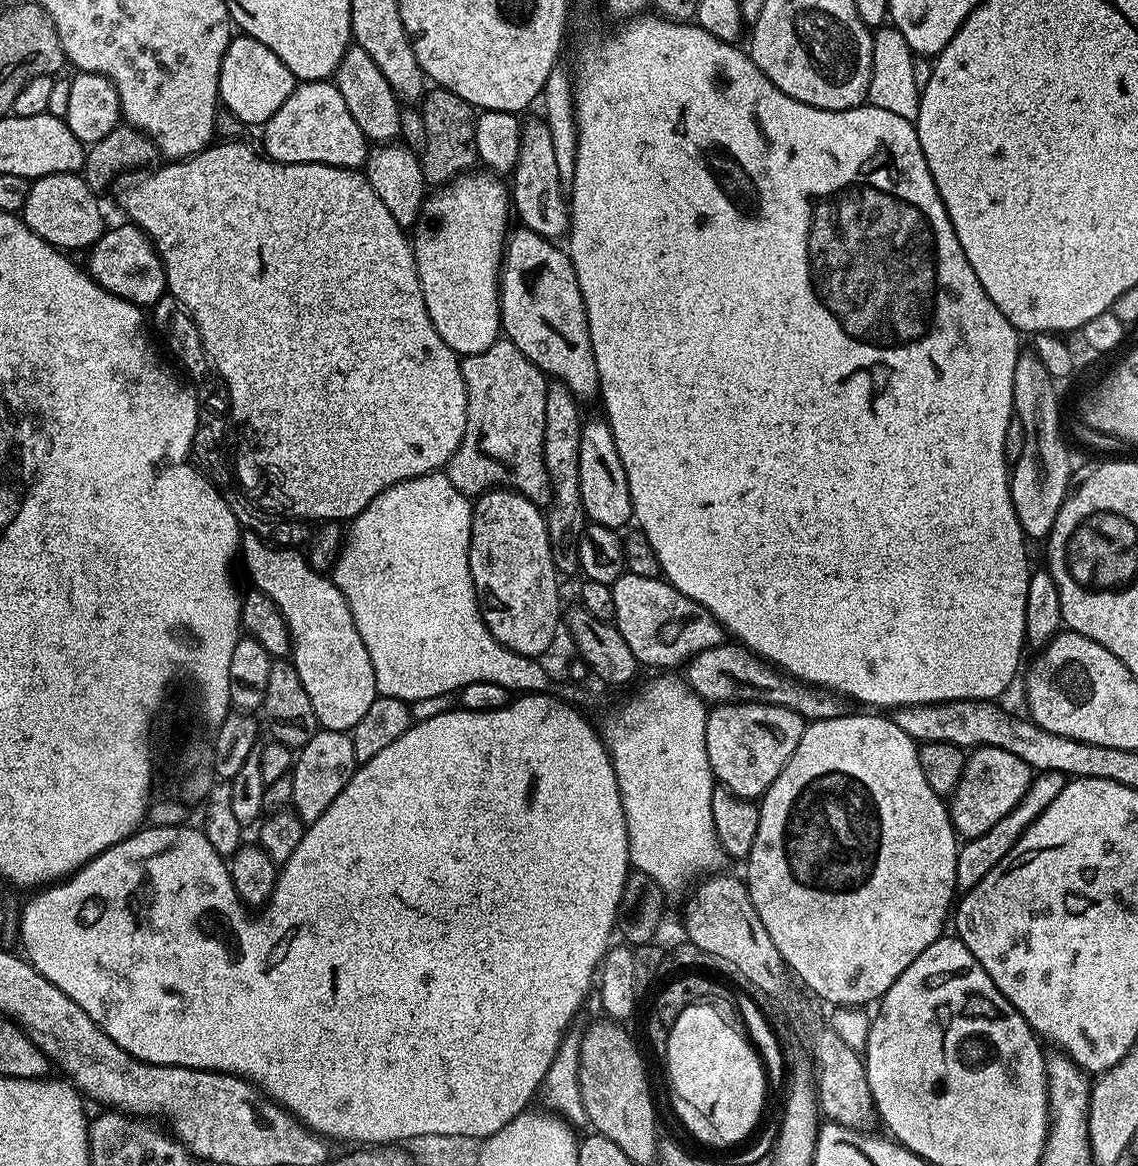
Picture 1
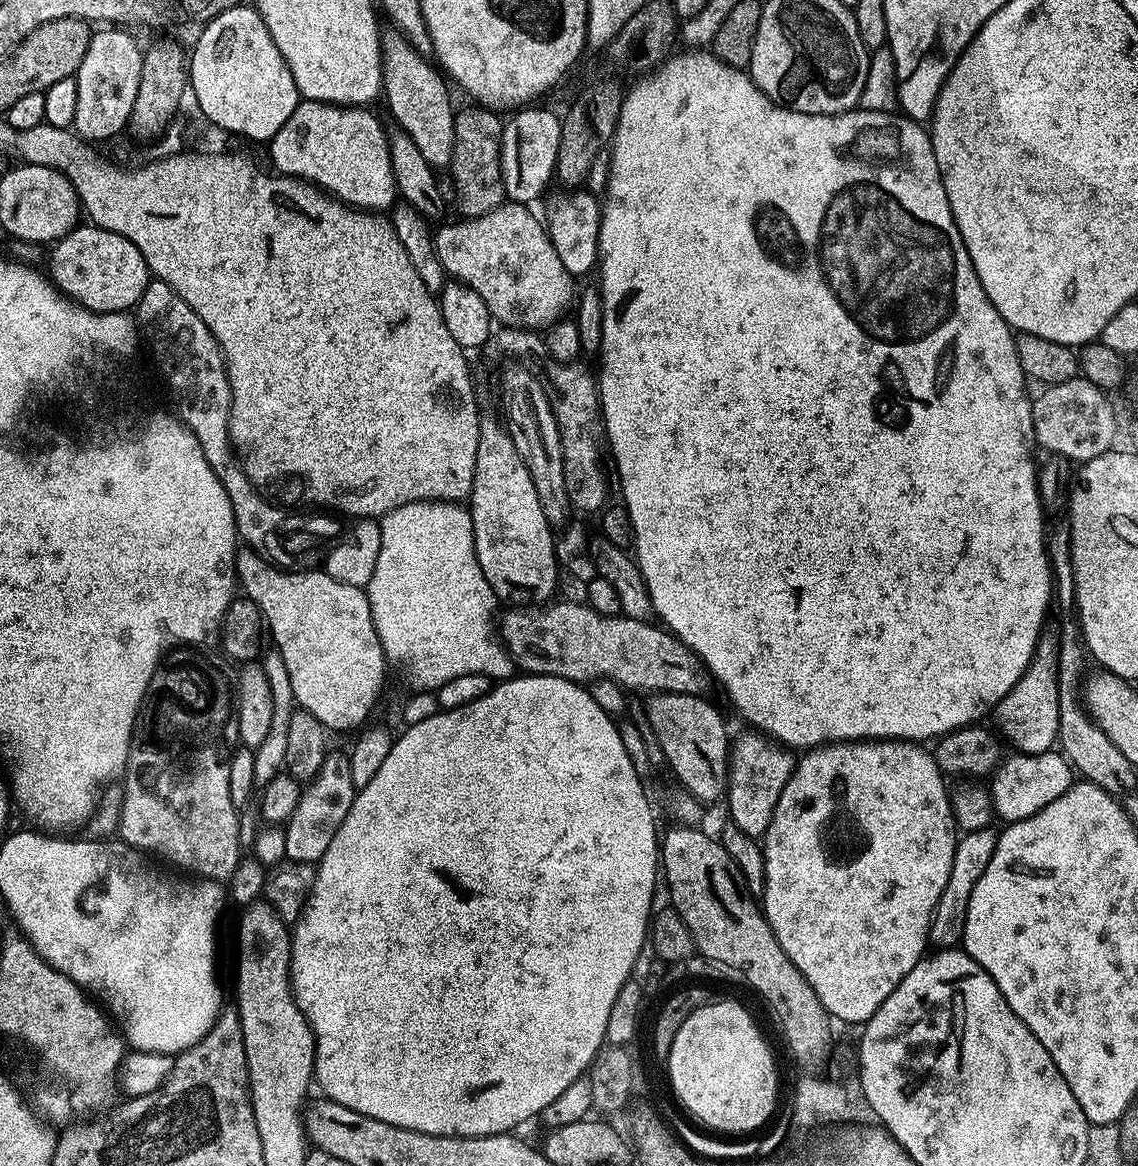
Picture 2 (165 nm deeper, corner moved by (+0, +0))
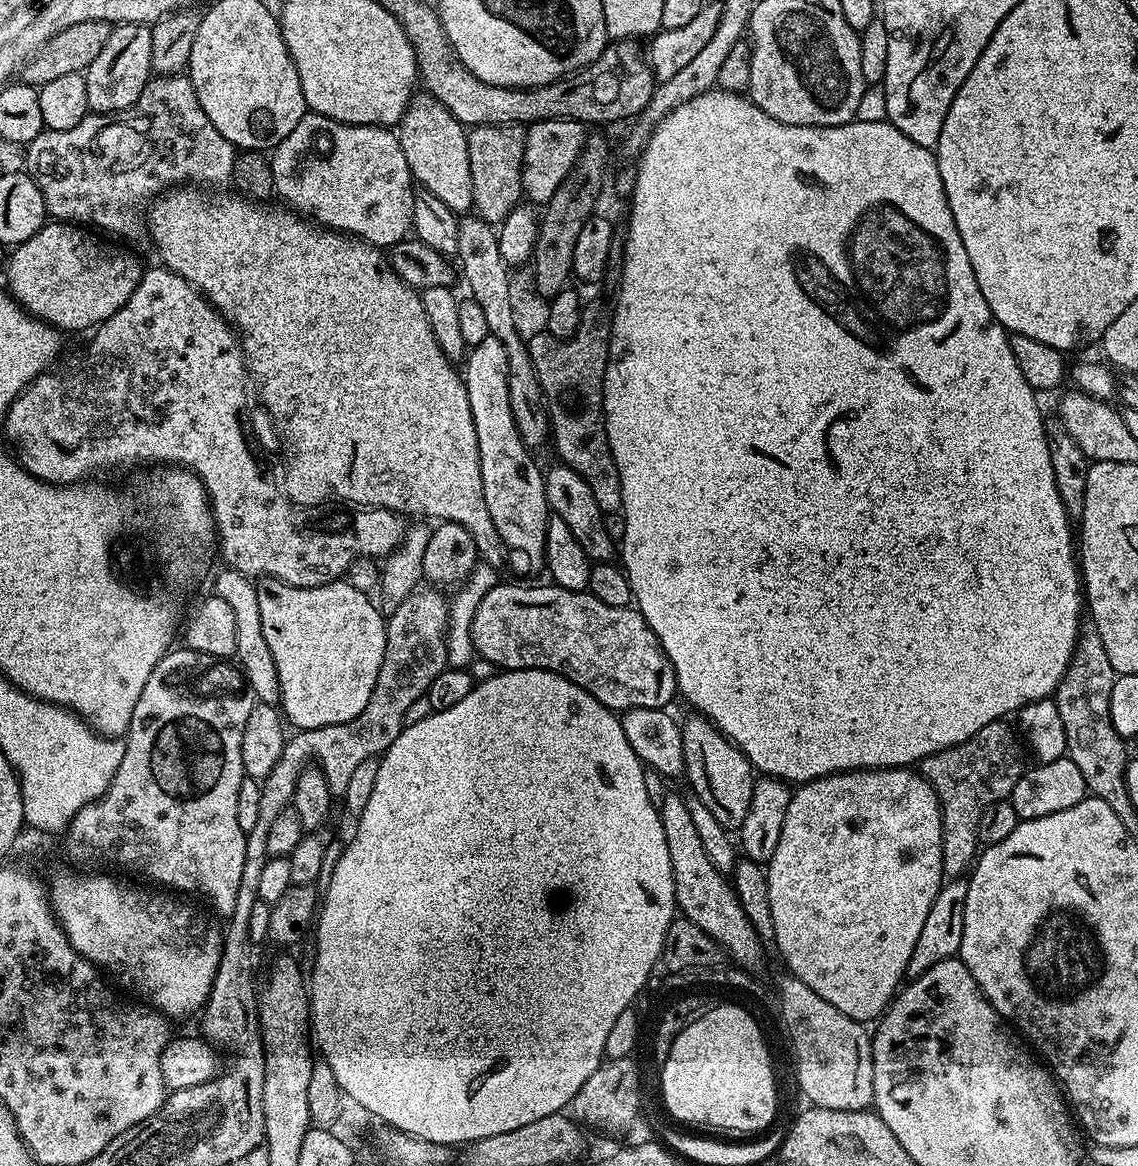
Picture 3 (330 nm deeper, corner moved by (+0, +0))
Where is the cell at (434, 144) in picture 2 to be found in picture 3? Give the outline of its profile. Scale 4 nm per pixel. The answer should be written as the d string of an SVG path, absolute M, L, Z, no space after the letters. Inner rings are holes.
M420 90L413 95L411 102L408 103L408 108L398 125L398 135L402 146L402 154L406 154L406 166L410 166L413 181L423 191L434 194L434 198L446 202L446 206L450 206L452 212L457 214L467 213L473 205L470 150L468 149L468 132L465 125L460 124L458 118L454 118L454 114L450 114L450 110L446 110L446 106L442 106L442 102L438 102L427 92Z

